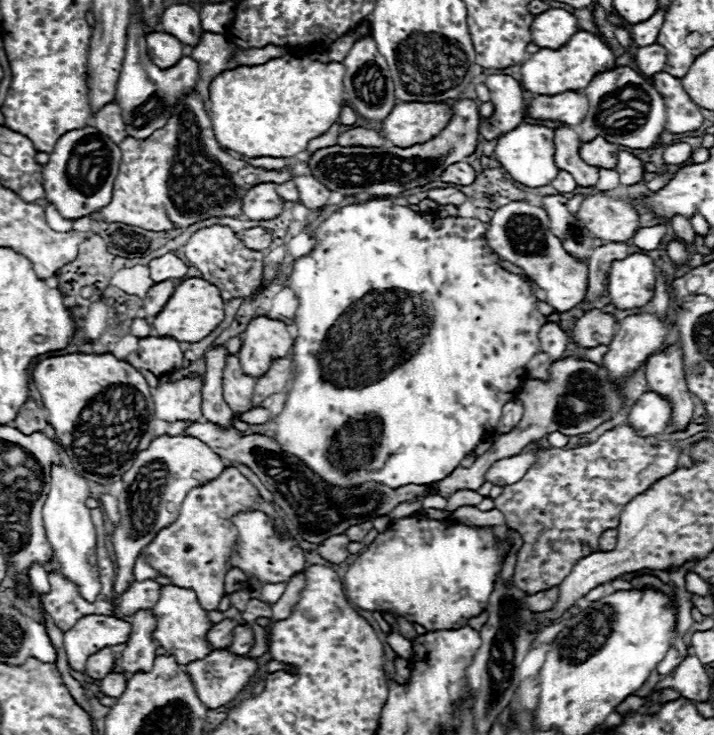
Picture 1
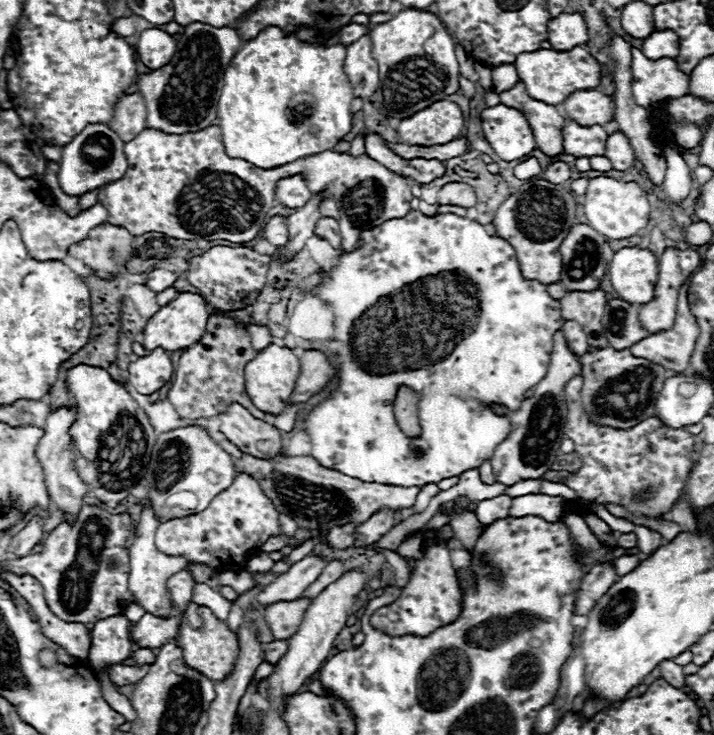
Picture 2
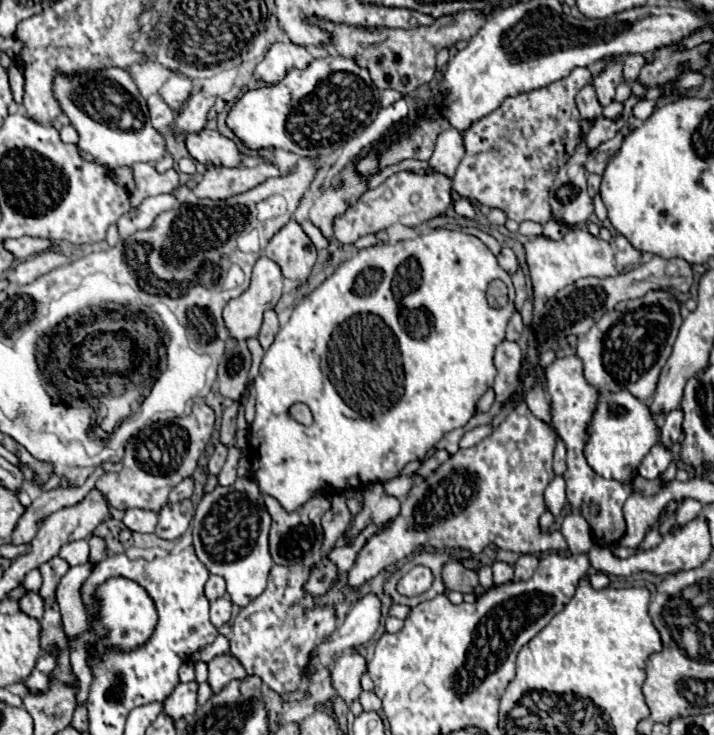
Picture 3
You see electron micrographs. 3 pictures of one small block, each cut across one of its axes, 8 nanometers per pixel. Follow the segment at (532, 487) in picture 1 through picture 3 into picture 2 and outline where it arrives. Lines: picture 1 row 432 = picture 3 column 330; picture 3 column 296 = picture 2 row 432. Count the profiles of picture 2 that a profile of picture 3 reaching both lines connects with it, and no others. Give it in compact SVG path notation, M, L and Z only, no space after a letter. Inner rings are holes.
M574 376L566 386L564 386L564 398L568 404L568 422L566 422L566 436L574 442L576 452L580 454L580 458L584 460L582 468L568 474L568 478L564 480L566 486L570 486L578 498L568 504L566 512L574 512L574 514L590 514L590 504L618 504L624 506L628 512L636 514L636 516L660 516L664 512L668 512L672 508L672 504L676 502L676 498L680 496L680 490L684 486L684 476L688 474L688 468L692 466L692 458L694 458L694 436L690 432L686 432L686 428L668 428L664 426L658 418L646 418L644 422L636 424L634 428L628 430L616 430L616 428L604 428L604 426L594 426L588 422L588 418L584 416L584 412L578 408L574 410L574 404L578 402L578 390L582 386L582 376ZM636 494L650 494L650 498L644 500L636 500Z

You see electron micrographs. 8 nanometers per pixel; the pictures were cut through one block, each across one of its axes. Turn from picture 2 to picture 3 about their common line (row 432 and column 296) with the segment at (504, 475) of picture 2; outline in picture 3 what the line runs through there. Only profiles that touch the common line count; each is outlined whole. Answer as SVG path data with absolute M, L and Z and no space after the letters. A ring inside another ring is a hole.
M266 496L266 508L272 516L274 526L270 528L270 554L274 564L282 564L282 566L292 566L296 562L304 562L316 548L322 546L324 534L322 534L322 526L320 526L320 516L322 516L322 496L312 496L302 508L294 510L294 512L286 512L280 502L272 496ZM314 504L314 520L310 516L310 506Z

